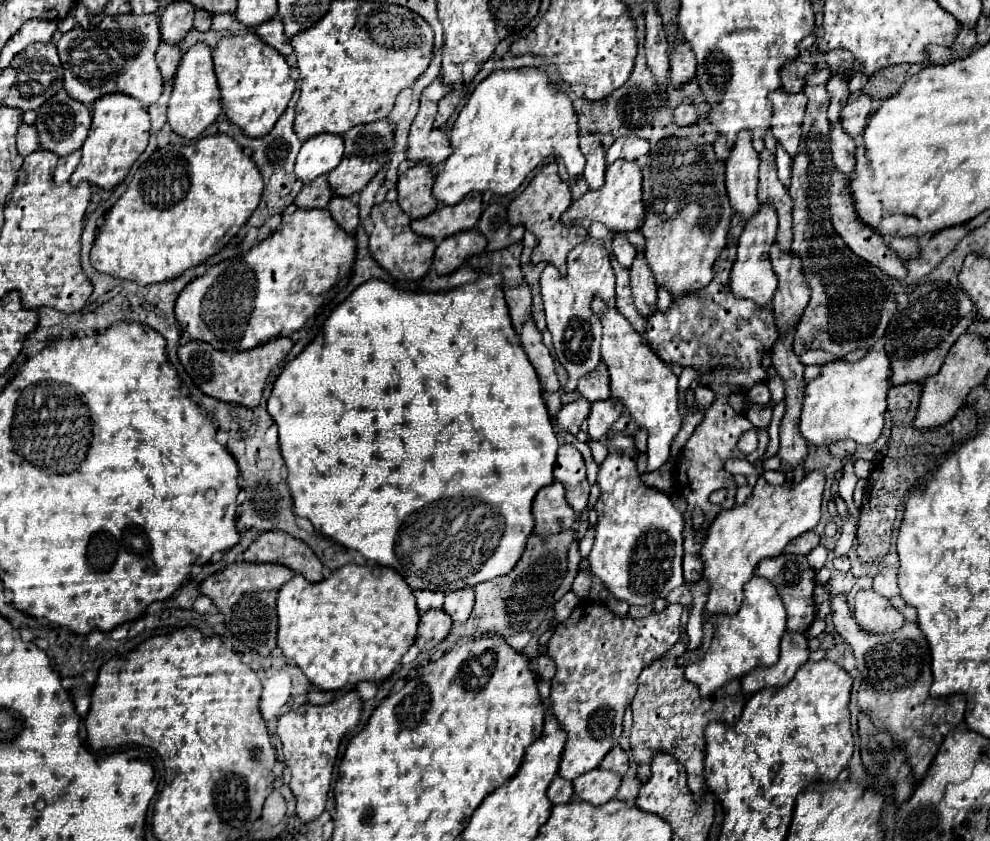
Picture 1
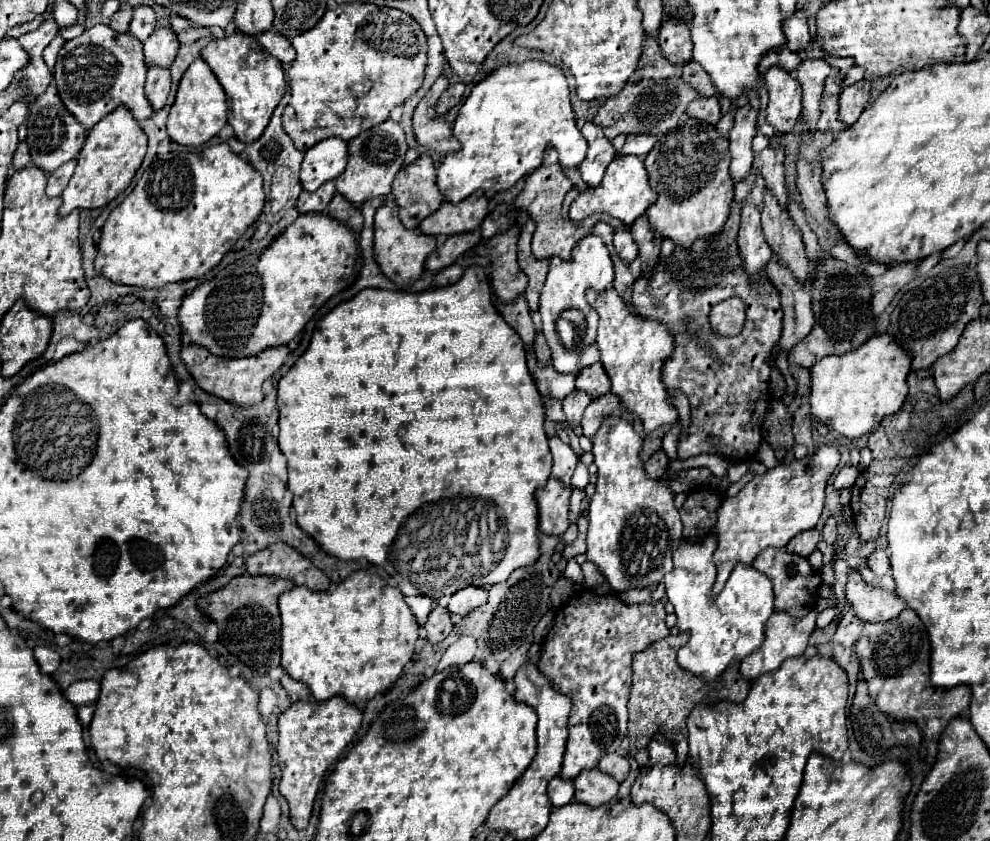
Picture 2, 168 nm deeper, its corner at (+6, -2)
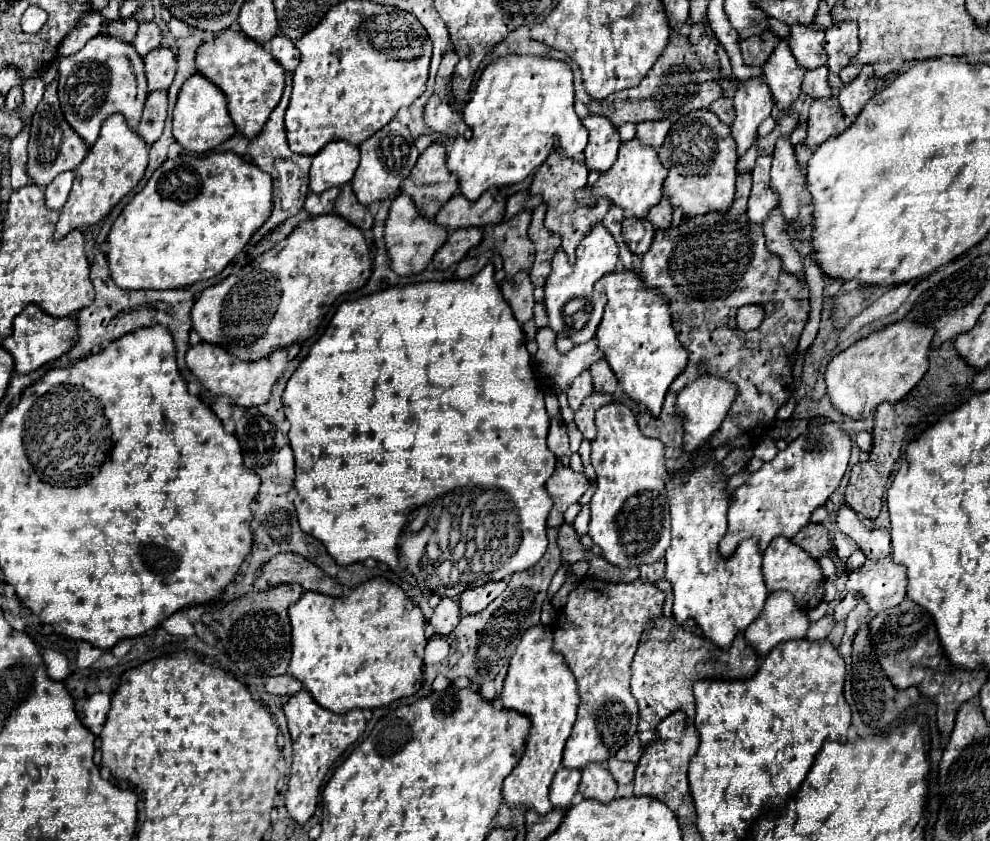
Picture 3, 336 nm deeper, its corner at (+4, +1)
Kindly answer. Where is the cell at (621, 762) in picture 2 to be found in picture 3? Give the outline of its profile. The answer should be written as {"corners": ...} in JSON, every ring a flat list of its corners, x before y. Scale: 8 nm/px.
{"corners":[[610,758,608,760,608,770,610,774,616,778,618,784,628,784,634,780,634,770,636,770,636,764,634,762,622,762,618,758]]}

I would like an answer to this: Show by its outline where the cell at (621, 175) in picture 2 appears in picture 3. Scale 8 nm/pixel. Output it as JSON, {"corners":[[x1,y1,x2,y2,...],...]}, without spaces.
{"corners":[[630,140,620,146,614,166,600,176,600,180,590,188,590,192,578,194,576,200,580,206,590,206,596,204,600,198,608,198,614,206,620,206,626,216,644,218,648,210,660,202,664,178,666,178,666,170,658,160,656,150,642,146,636,140]]}

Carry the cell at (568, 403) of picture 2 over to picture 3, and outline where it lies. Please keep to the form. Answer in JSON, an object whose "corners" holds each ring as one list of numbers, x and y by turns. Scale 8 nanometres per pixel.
{"corners":[[584,370,584,372,572,382,572,386,570,386,570,390,568,390,568,406,570,406,570,410,572,410,572,412,578,412,580,406,582,406,582,402,584,402,584,398,588,398,592,392,594,392,594,388,592,388,592,378,590,378,588,370]]}

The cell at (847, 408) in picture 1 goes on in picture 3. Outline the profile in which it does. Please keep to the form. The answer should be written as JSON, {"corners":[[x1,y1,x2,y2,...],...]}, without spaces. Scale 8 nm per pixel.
{"corners":[[896,322,834,356,824,372,826,394,832,406,850,420,864,420,882,402,900,402,928,370,928,346,932,336,932,328]]}

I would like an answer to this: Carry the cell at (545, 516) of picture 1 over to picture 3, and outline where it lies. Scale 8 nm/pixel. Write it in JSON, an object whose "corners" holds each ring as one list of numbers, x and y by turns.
{"corners":[[556,466,554,474,546,482,546,490,550,498,554,500,554,506,548,514,548,526,550,528,560,528,564,522,564,512,570,504,582,498,582,494,588,488,588,480,584,474,574,474,572,468,568,466]]}

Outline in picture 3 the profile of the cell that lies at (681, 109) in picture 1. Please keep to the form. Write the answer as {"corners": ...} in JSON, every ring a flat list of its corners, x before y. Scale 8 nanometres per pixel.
{"corners":[[718,98,710,104,710,110,724,122,724,124,732,124,734,118,734,106,732,106,732,98]]}

